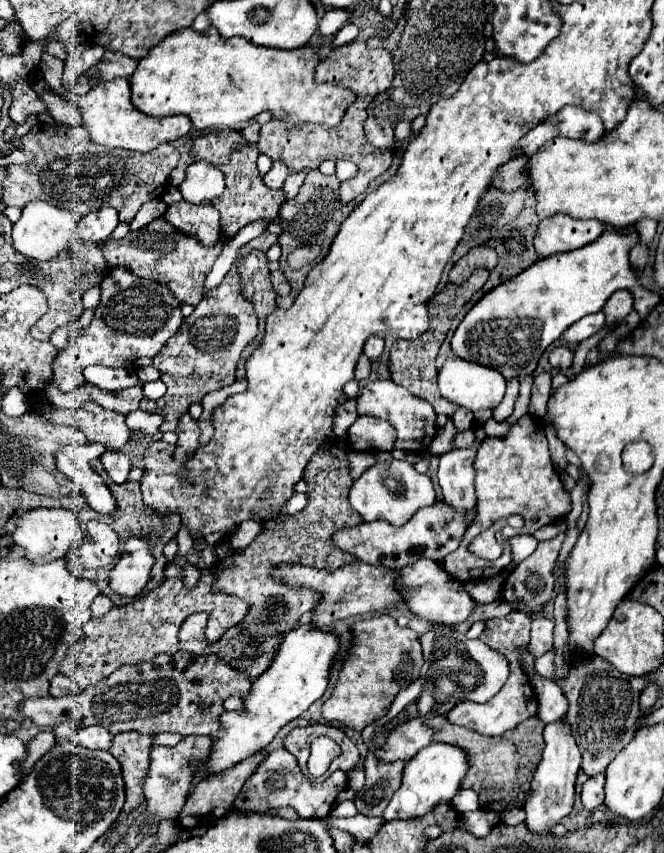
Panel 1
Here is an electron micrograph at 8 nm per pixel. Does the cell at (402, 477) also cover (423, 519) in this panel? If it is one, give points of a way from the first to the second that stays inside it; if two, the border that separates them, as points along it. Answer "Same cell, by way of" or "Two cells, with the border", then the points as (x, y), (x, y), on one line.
Two cells, with the border (363, 522), (383, 520), (388, 521), (391, 525), (403, 526), (420, 508), (431, 506), (433, 503), (436, 503), (436, 500)

